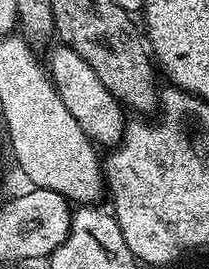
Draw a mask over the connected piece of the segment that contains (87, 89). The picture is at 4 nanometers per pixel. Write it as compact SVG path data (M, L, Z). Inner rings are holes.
M63 43L57 46L57 49L49 55L48 61L46 57L46 68L62 103L66 103L70 115L78 119L78 127L82 127L82 131L86 131L86 135L97 146L115 147L119 145L124 140L126 124L124 106L117 101L114 95L110 95L110 91L106 91L106 86L102 84L102 79L98 79L94 67L90 67L90 63L86 63L86 59L78 55L78 51L74 51Z

